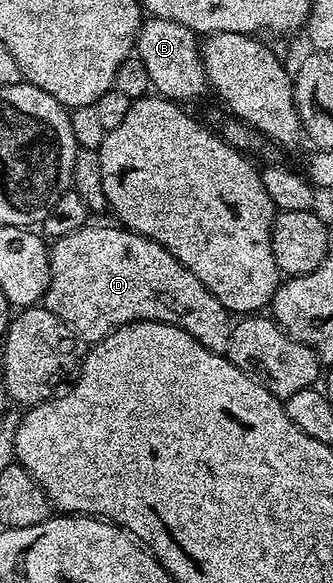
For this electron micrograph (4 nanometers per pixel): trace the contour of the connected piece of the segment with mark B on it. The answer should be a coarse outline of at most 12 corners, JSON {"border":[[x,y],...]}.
{"border":[[144,20],[134,52],[152,90],[176,103],[208,92],[200,38]]}

